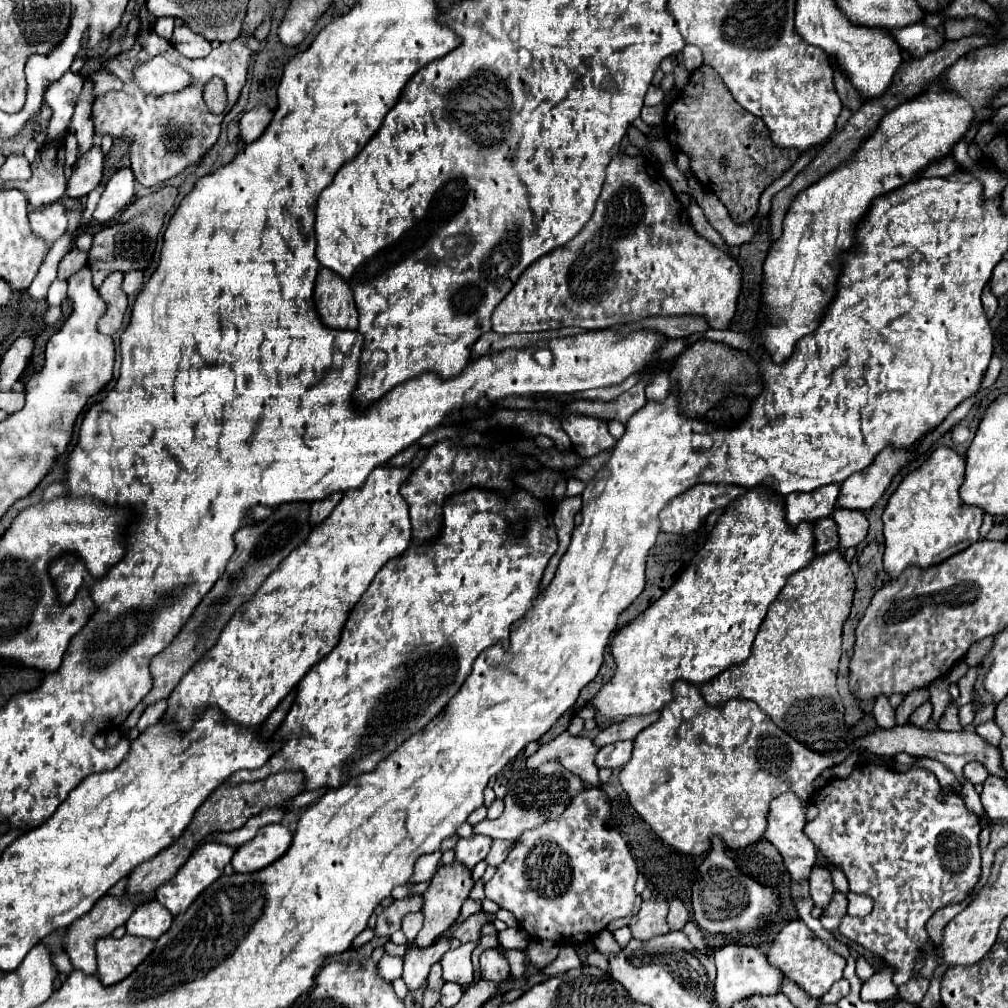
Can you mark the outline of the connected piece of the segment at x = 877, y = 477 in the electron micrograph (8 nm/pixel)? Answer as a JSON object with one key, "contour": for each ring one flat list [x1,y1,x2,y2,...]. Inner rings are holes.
{"contour":[[883,449,875,461,861,471,859,475,851,475,847,477,847,481,843,481,839,497,837,497,837,507,843,509,857,509,857,511,867,511,871,509,877,499,883,495,883,491,887,489,887,485,891,483,893,475,911,461,913,449]]}

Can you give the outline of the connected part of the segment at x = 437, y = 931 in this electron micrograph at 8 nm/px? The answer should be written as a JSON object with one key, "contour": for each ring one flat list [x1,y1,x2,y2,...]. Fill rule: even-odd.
{"contour":[[459,863,441,867,441,869,435,873,435,877,433,877,429,889,423,893,423,897,425,897,425,905,423,905,425,925,423,925,423,929,419,931,417,939,409,943,409,947,421,947,421,949,431,947,431,945,435,943,435,939,437,939,441,933,445,933,445,931,453,925,453,921,457,919,457,915,459,915,459,911,461,911,463,901,469,897,471,887,473,887,473,879,471,879,471,871,469,871,467,867,463,867,463,865,459,865]]}

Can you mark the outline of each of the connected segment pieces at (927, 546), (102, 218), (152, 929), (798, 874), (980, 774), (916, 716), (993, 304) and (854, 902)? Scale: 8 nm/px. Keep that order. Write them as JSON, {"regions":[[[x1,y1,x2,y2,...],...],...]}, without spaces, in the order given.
{"regions":[[[937,447,929,459,913,473,909,473,897,491,889,497,887,507,883,511,883,533,885,533,885,555,883,565,891,579,899,577,901,571,909,565,917,565,921,569,927,569,935,563,941,563,949,559,951,555,967,549,975,541,979,541,979,527,983,521,983,509,967,505,959,497,959,487,965,479,965,459,959,457,951,447]],[[119,169,109,183,105,185,105,191,99,199,99,205,93,213,93,217,99,223,107,223,111,221,123,207,127,207,133,199,133,185,135,185,135,177,131,173,131,169]],[[151,901,145,905,139,905,133,915,127,921,127,933,139,935,147,939,157,939,171,927,173,915,159,905,159,901]],[[785,793,783,797,777,797,775,801,771,801,769,805,769,815,767,815,767,829,765,829,765,839,769,843,773,843,777,847,777,851,783,857,783,863,787,867,787,871,791,873,791,877,795,881,807,879,809,871,813,869,817,857,815,857,815,845,813,841,809,841,809,837,803,833,803,825,807,823,805,817,805,809,807,809,809,801,803,801,799,797,795,797,795,793]],[[971,761,971,763,967,763,967,767,963,769,963,775,965,775,973,785,979,785,979,783,983,783,983,781,989,777,989,771,987,771,981,763]],[[929,701,923,703,921,707,917,707,917,709,913,711,913,715,909,717,909,723,917,725,917,727,925,727,925,725,929,723,929,719,931,719,931,711,933,711,931,703,929,703]],[[989,285,983,289,983,309,985,309,987,319,991,319,995,315,995,309,997,309,997,297,991,293]],[[847,893,847,899,849,899,849,915,853,917,865,917,871,909,873,909,873,901,871,897,867,895,861,895,861,893]]]}

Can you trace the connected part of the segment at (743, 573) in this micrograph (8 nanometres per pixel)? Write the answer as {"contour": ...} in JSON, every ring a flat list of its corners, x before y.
{"contour":[[767,487,749,489,719,517,707,543,691,559,691,565,673,583,673,587,639,617,621,627,621,631,613,637,609,647,617,665,615,675,601,687,589,705,595,707,597,715,607,719,647,715,659,711,671,701,673,683,677,679,701,685,717,677,727,667,743,663,751,655,751,645,759,625,765,619,769,605,783,589,785,579,803,569,815,557,813,545,813,527,809,523,789,527,785,521,785,507,775,491]]}

